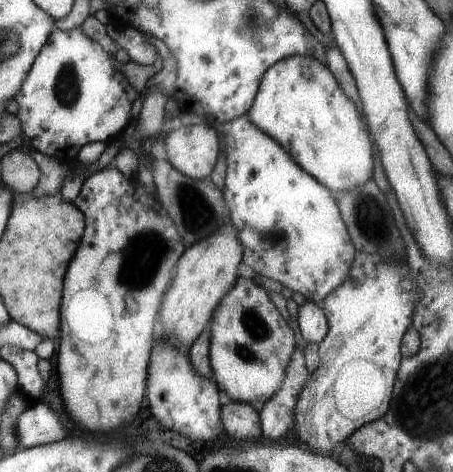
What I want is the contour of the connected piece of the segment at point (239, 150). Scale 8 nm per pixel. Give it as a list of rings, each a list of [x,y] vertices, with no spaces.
[[[245,114],[230,122],[219,123],[216,129],[220,134],[221,148],[226,150],[223,197],[231,215],[231,225],[238,230],[238,239],[244,248],[243,264],[252,268],[257,277],[263,275],[271,278],[304,296],[305,301],[319,304],[347,278],[355,252],[334,194],[303,170],[280,143],[255,123],[249,122]]]

